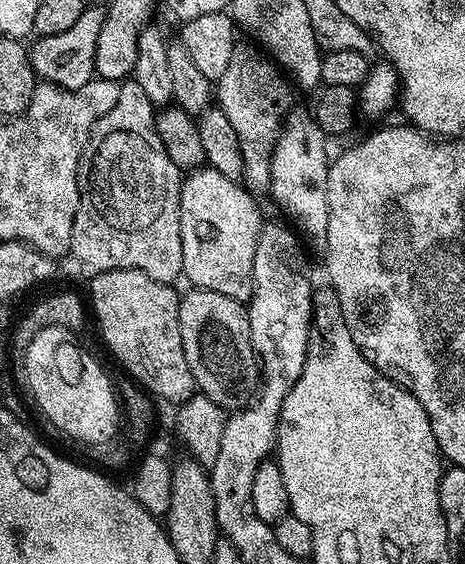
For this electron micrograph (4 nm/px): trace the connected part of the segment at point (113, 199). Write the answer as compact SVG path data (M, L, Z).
M133 79L119 86L117 103L105 111L89 131L79 159L79 206L73 219L73 235L69 257L79 264L87 279L114 269L136 269L153 279L175 283L183 272L181 255L181 223L179 204L183 177L181 170L169 159L155 130L157 107Z

